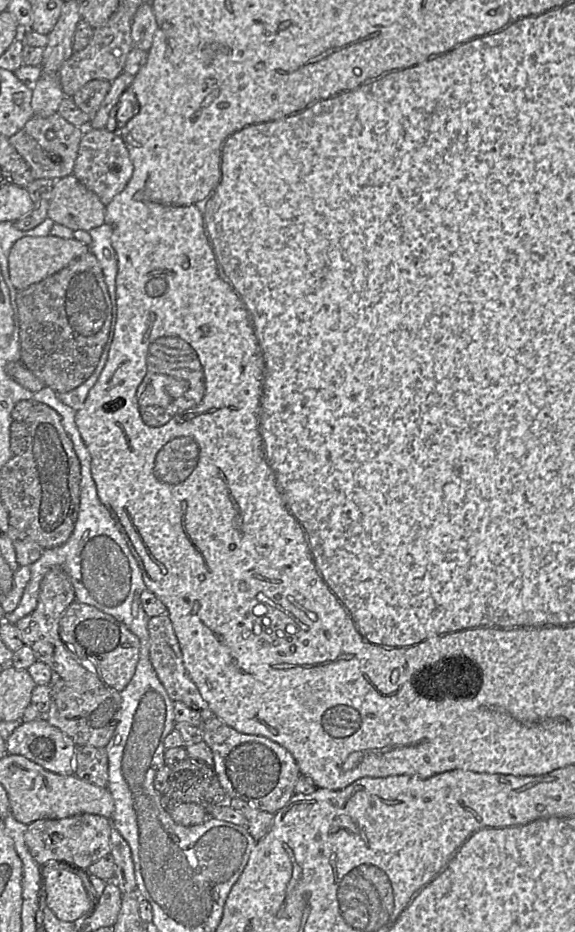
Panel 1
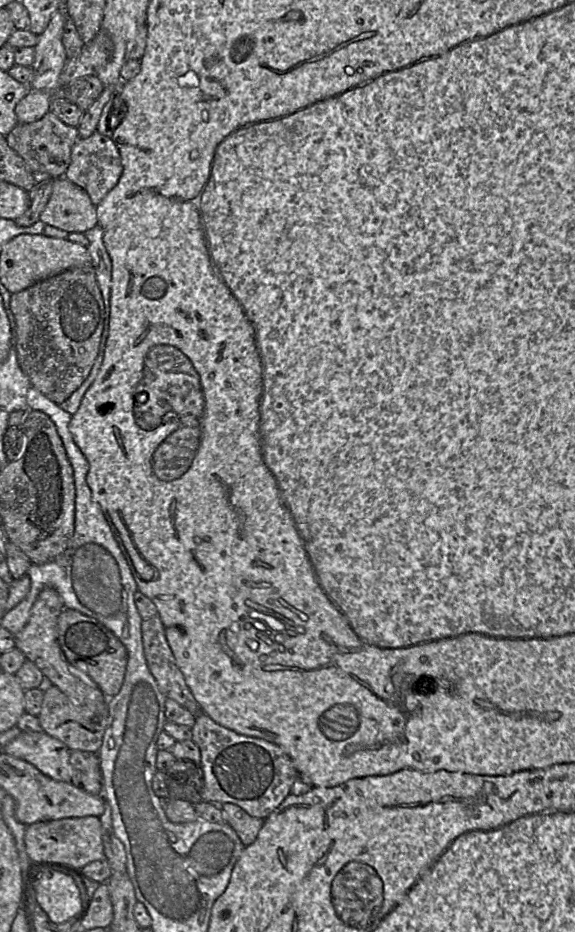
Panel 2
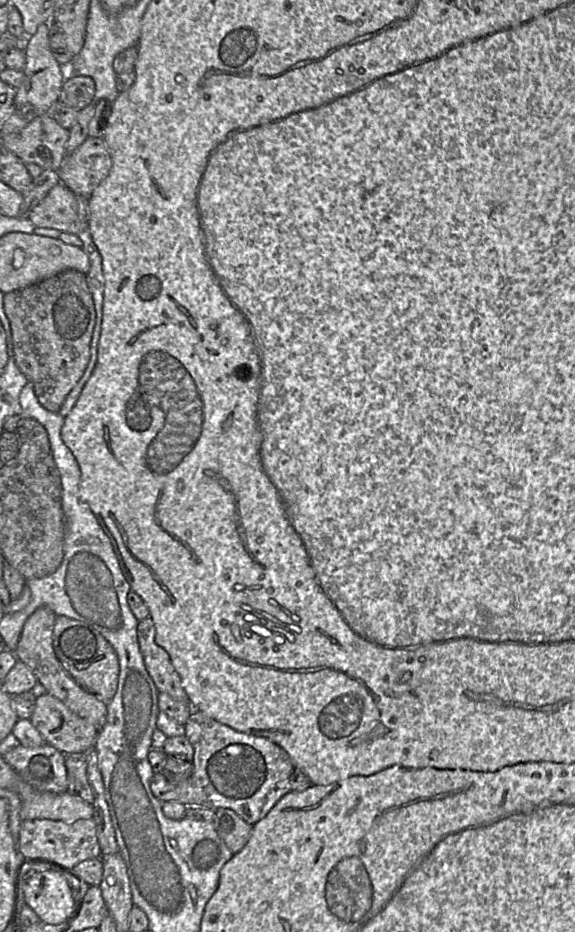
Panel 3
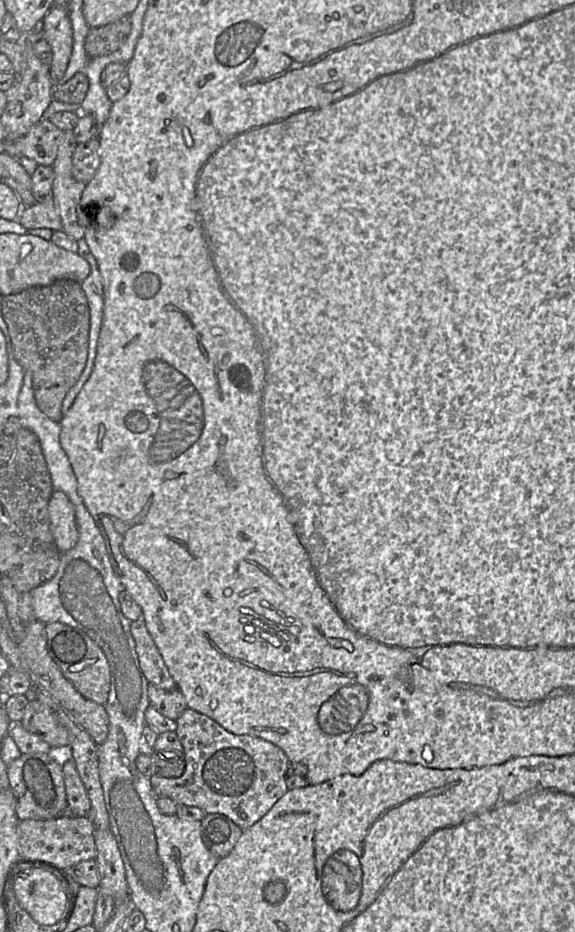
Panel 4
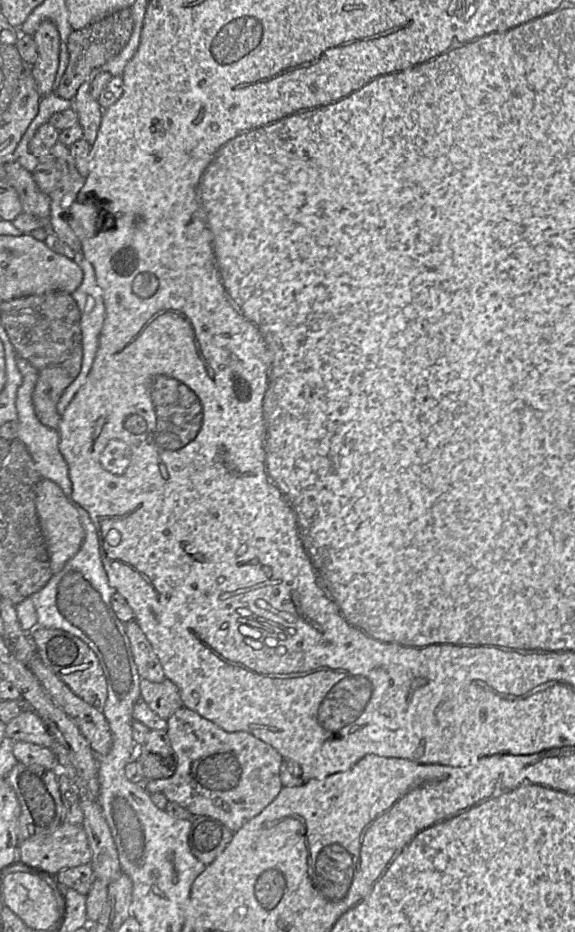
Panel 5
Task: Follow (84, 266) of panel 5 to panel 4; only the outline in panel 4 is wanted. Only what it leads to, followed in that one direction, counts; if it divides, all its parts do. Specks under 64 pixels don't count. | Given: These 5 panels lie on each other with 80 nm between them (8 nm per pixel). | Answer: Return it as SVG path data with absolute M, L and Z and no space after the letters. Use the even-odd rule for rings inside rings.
M84 237L77 241L77 253L83 257L90 266L89 275L81 282L82 290L87 298L90 311L90 328L88 337L88 355L85 367L77 382L69 389L61 406L62 415L66 414L72 406L80 390L88 380L94 367L97 345L104 311L104 292L102 276L98 267L97 260L91 253Z

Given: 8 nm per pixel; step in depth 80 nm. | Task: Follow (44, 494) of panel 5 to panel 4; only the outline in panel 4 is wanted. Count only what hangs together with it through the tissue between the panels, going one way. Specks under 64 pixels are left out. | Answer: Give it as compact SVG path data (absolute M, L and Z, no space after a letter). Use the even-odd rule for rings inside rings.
M54 490L48 501L48 516L54 542L60 553L73 548L78 540L75 510L69 498Z

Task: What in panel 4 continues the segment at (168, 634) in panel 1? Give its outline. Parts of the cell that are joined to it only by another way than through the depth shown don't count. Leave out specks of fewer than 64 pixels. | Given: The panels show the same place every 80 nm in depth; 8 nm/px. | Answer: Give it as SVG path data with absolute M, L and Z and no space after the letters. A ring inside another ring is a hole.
M142 618L132 621L130 630L135 641L141 670L148 682L165 690L176 689L176 683L169 673L145 621Z

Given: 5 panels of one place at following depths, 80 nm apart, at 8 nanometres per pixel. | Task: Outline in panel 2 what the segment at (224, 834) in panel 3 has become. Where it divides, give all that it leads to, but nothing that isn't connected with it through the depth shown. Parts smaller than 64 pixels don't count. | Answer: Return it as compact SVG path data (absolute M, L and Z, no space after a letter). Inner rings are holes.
M233 803L218 804L223 811L225 821L237 833L245 846L251 845L261 830L264 819L249 815L238 805Z

